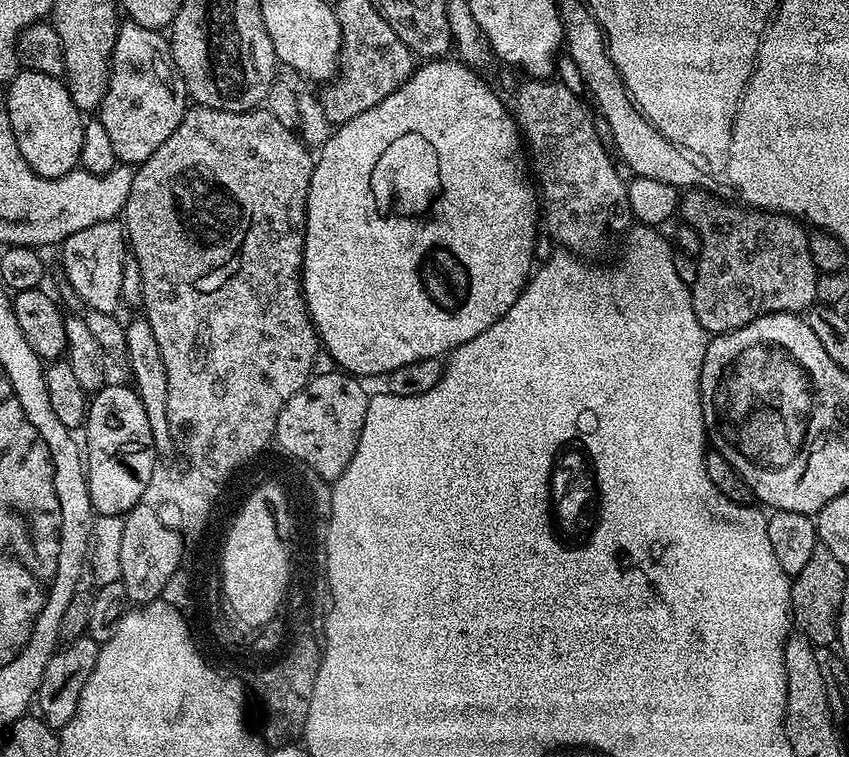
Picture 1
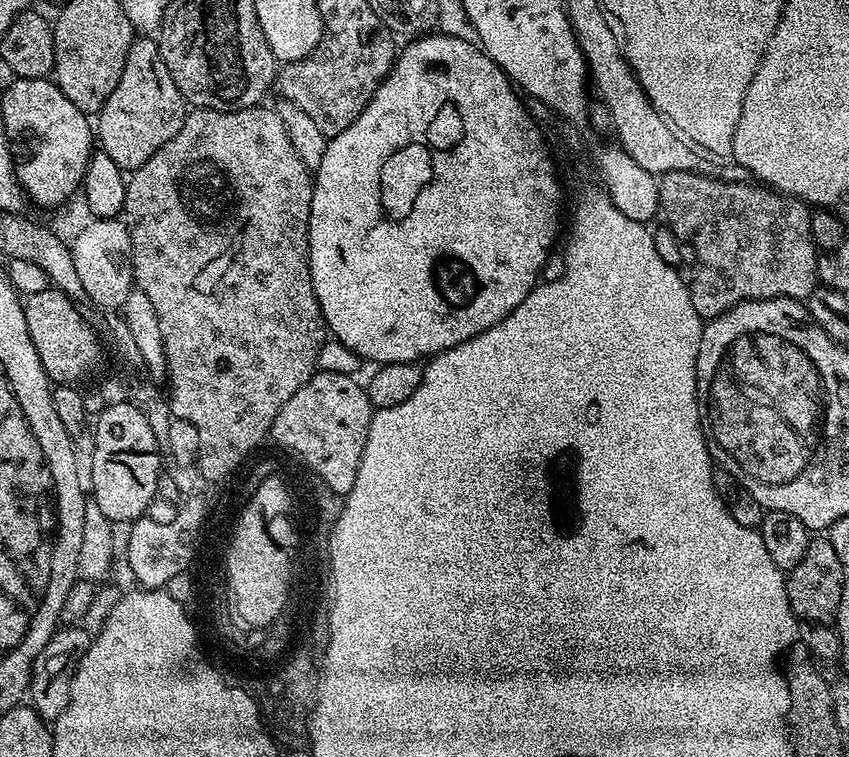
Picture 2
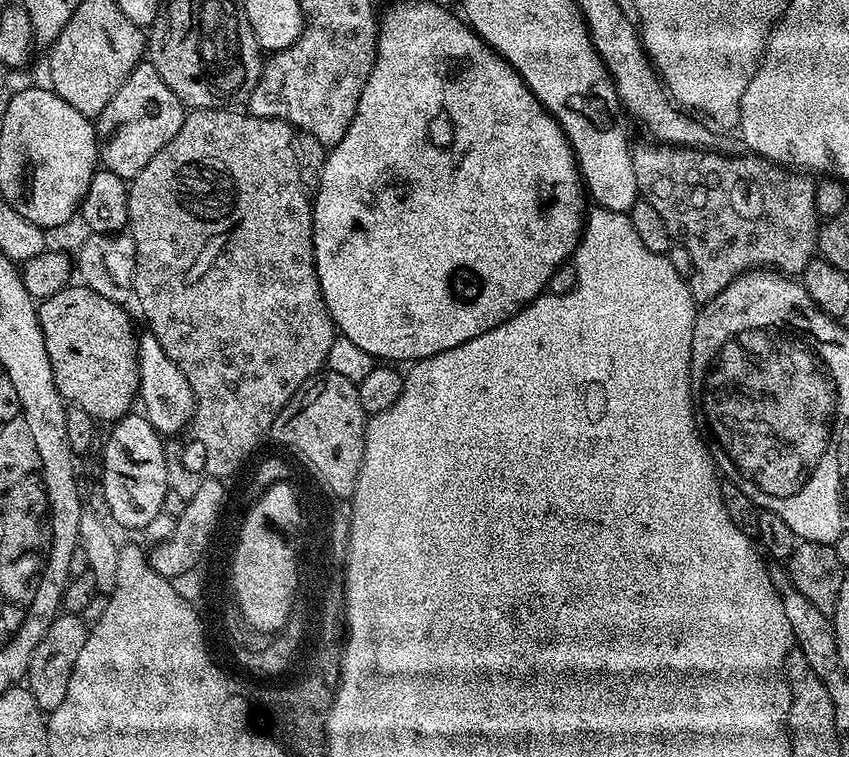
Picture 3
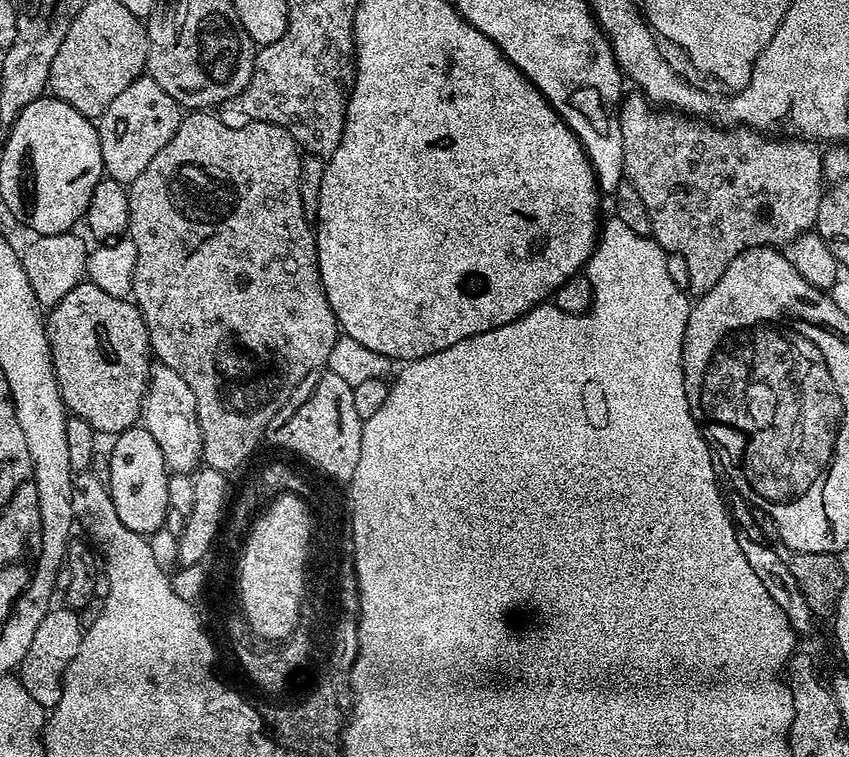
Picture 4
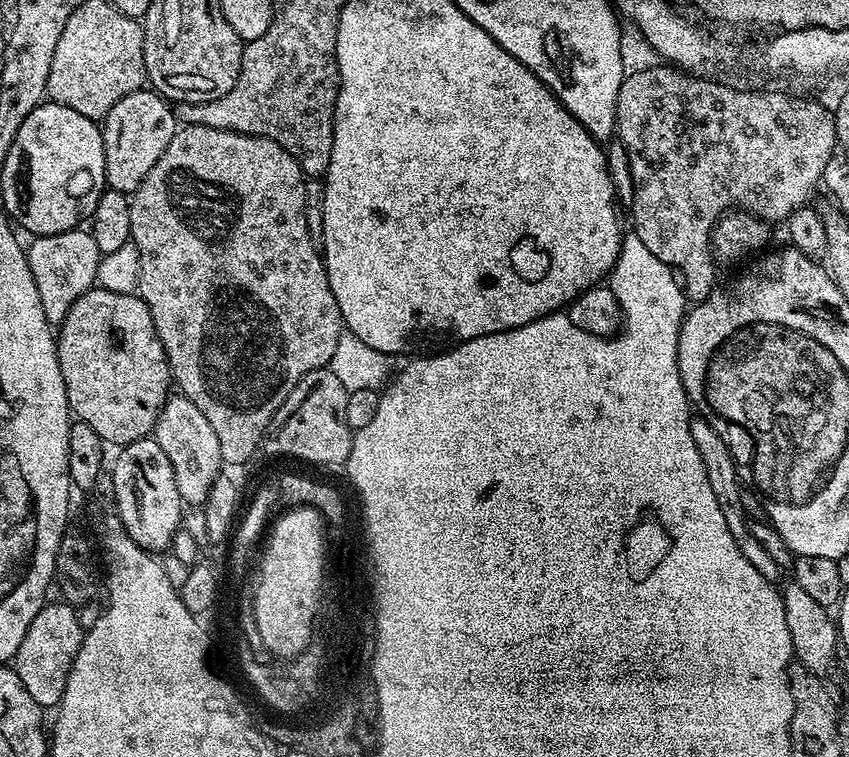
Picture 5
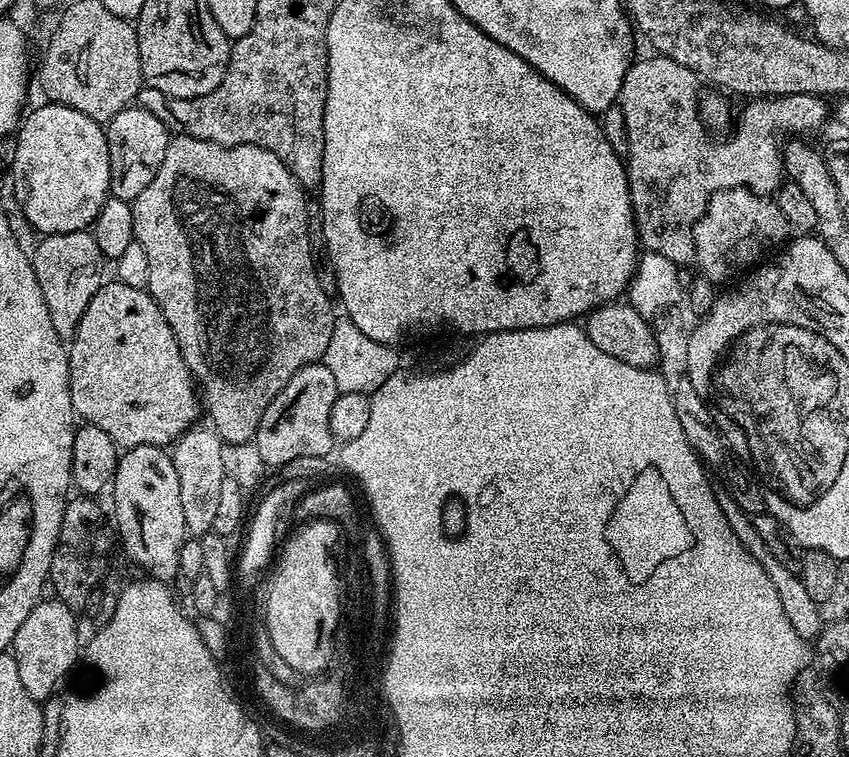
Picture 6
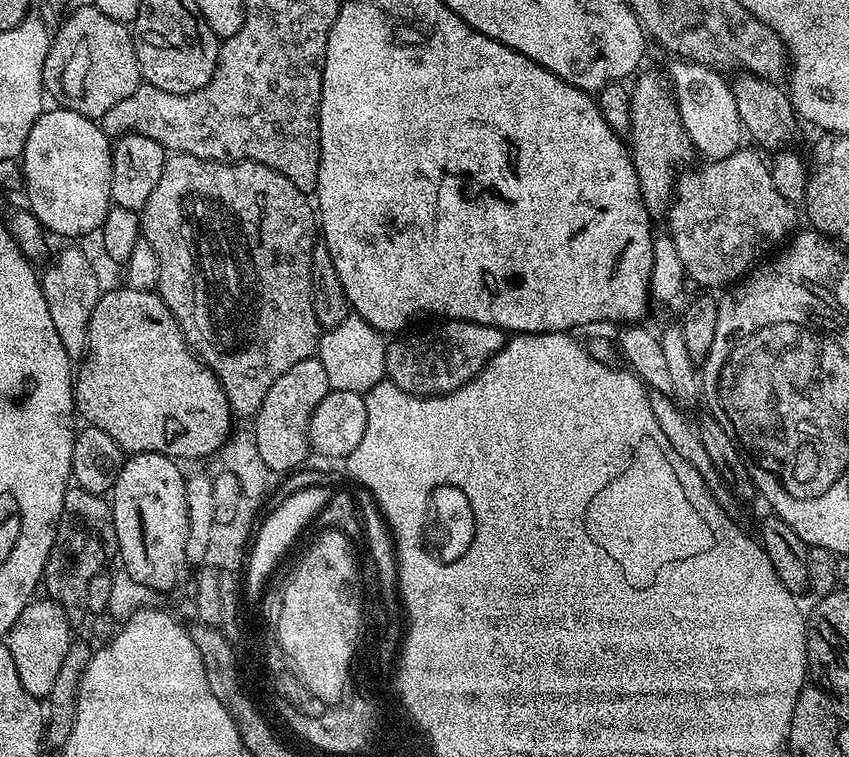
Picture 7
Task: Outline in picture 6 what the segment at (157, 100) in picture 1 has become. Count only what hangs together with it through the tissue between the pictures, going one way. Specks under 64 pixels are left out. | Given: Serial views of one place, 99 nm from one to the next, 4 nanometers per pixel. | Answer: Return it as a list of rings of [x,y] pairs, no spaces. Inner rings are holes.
[[[129,106],[108,121],[106,135],[110,154],[109,193],[117,200],[136,200],[138,194],[142,194],[142,190],[146,190],[146,186],[154,182],[154,174],[158,174],[158,166],[162,166],[162,158],[170,139],[168,127],[154,118],[150,110]]]

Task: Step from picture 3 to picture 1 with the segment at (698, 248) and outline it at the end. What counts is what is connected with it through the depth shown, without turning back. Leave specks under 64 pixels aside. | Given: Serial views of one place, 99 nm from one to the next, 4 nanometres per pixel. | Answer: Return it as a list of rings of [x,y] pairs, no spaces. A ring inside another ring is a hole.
[[[688,190],[683,193],[679,215],[684,215],[683,223],[698,230],[702,238],[700,254],[696,261],[698,278],[690,286],[694,314],[700,325],[709,334],[733,332],[746,326],[754,318],[765,312],[807,313],[817,303],[814,262],[810,258],[808,232],[801,221],[783,216],[780,212],[761,212],[739,203],[727,204],[708,192]]]

